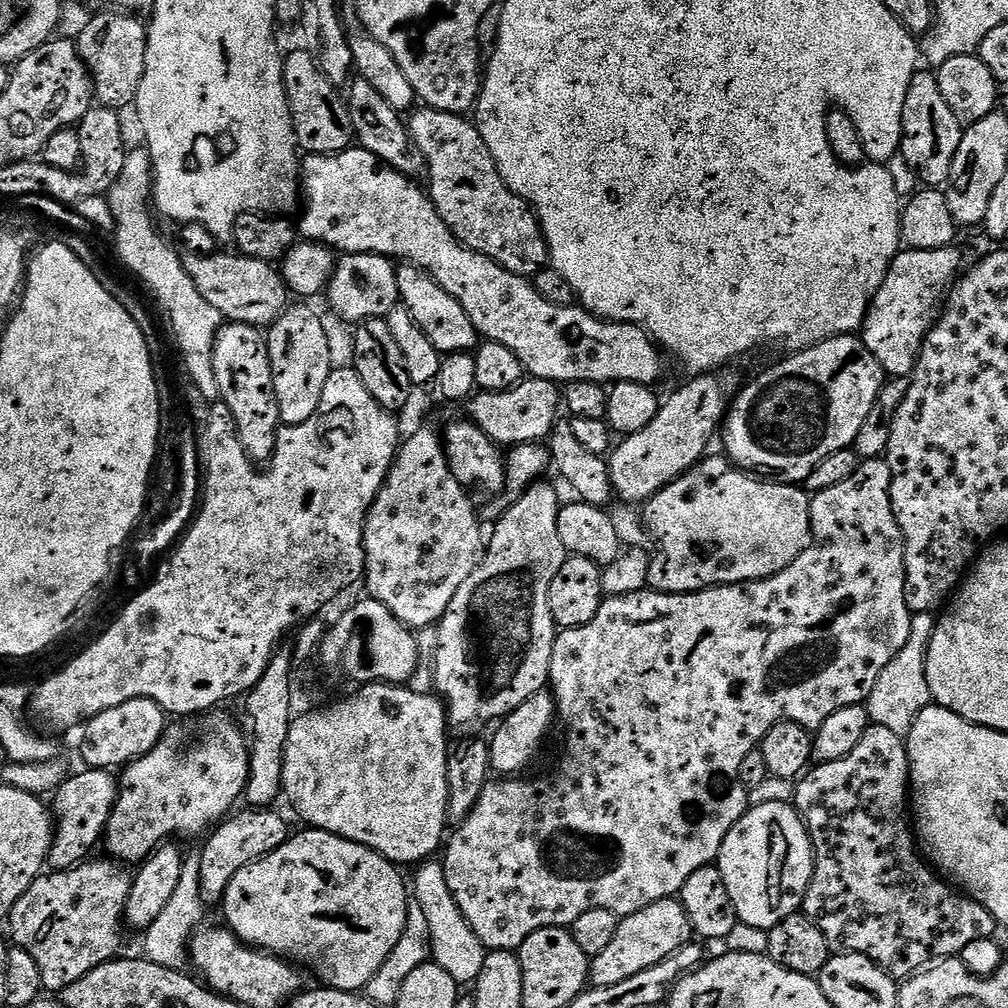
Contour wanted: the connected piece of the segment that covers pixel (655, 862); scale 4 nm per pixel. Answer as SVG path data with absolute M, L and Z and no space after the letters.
M884 458L865 459L860 465L862 466L857 472L850 473L845 480L838 481L833 488L824 488L817 496L813 495L811 497L811 543L805 547L803 552L798 554L798 558L794 558L794 562L790 566L786 566L778 574L767 576L764 580L750 580L743 586L738 584L719 584L716 588L704 588L700 592L653 592L645 590L642 592L631 592L625 596L608 596L590 622L586 622L580 628L566 628L557 631L554 650L550 658L550 674L548 675L552 698L556 701L558 724L564 727L564 753L561 754L560 761L556 764L556 769L549 776L536 776L533 780L520 780L524 778L489 779L481 791L481 796L478 798L477 804L470 810L464 820L459 821L457 828L460 829L453 836L451 833L447 837L446 847L442 852L442 865L445 870L446 882L449 883L450 894L453 896L454 902L460 908L461 913L465 916L465 920L472 928L474 934L484 944L485 949L519 950L522 942L526 938L530 938L530 934L534 934L534 930L542 930L543 928L568 928L578 918L578 914L586 914L586 910L594 910L595 908L598 910L610 910L616 916L623 918L659 900L671 900L679 897L682 886L686 886L686 878L690 878L690 874L694 874L694 870L709 867L719 857L720 847L726 838L726 834L744 817L745 812L748 811L750 801L748 801L748 792L744 789L743 782L740 781L740 767L747 762L748 755L751 752L753 755L759 749L760 741L764 739L765 734L775 724L780 724L783 720L789 720L795 724L801 724L801 726L809 730L815 730L822 726L822 722L826 722L826 718L830 718L830 714L834 714L846 706L864 704L867 701L868 695L874 690L874 682L878 682L882 670L886 670L886 666L890 666L890 662L896 657L898 650L902 650L902 646L906 646L906 638L910 638L910 626L912 625L914 614L908 609L908 603L906 602L904 539L900 533L898 522L894 518L894 506L890 498L890 482L892 481L890 466L887 459Z

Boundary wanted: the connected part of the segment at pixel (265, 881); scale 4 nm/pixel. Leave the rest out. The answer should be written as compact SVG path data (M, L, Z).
M319 830L304 831L308 832L300 832L297 836L295 833L280 848L276 848L267 856L253 861L252 864L246 865L245 868L238 870L230 878L229 886L222 899L225 920L223 920L223 923L227 925L231 932L243 944L247 944L253 948L259 948L261 952L266 952L273 956L279 956L296 966L305 964L320 979L317 981L321 985L329 988L337 988L340 992L359 993L371 982L371 978L375 976L382 963L387 960L387 956L394 950L394 946L398 944L398 940L402 938L407 920L408 901L410 899L409 885L407 883L404 885L404 880L400 877L401 869L393 864L391 860L387 860L382 854L378 854L358 842L347 840L341 836L335 836L329 832Z

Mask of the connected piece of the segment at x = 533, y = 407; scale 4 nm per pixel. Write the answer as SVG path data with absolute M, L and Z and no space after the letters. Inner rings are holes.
M524 378L505 392L477 391L466 406L472 423L478 425L496 445L535 444L547 441L552 435L558 414L562 412L562 392L551 380Z

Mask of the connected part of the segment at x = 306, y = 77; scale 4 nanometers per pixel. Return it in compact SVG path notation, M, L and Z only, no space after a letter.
M296 52L284 58L284 89L292 115L297 145L314 156L334 156L344 152L354 140L348 109L338 88L319 69L306 52Z

